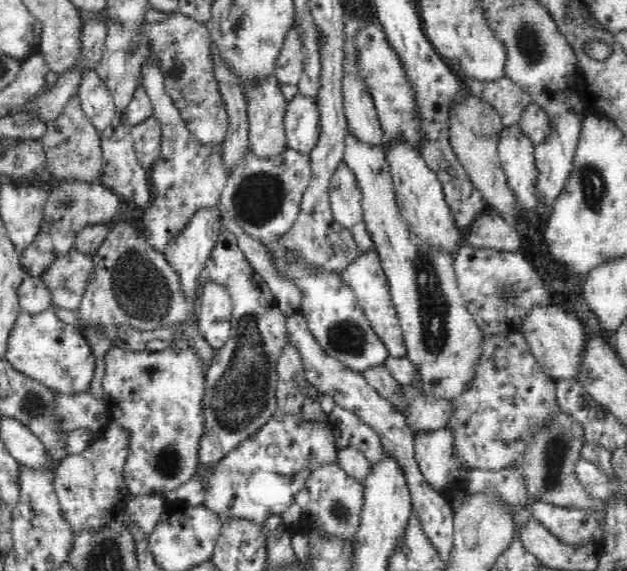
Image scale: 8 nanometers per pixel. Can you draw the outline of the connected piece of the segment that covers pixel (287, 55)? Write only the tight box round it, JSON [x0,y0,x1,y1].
[274,26,304,86]

